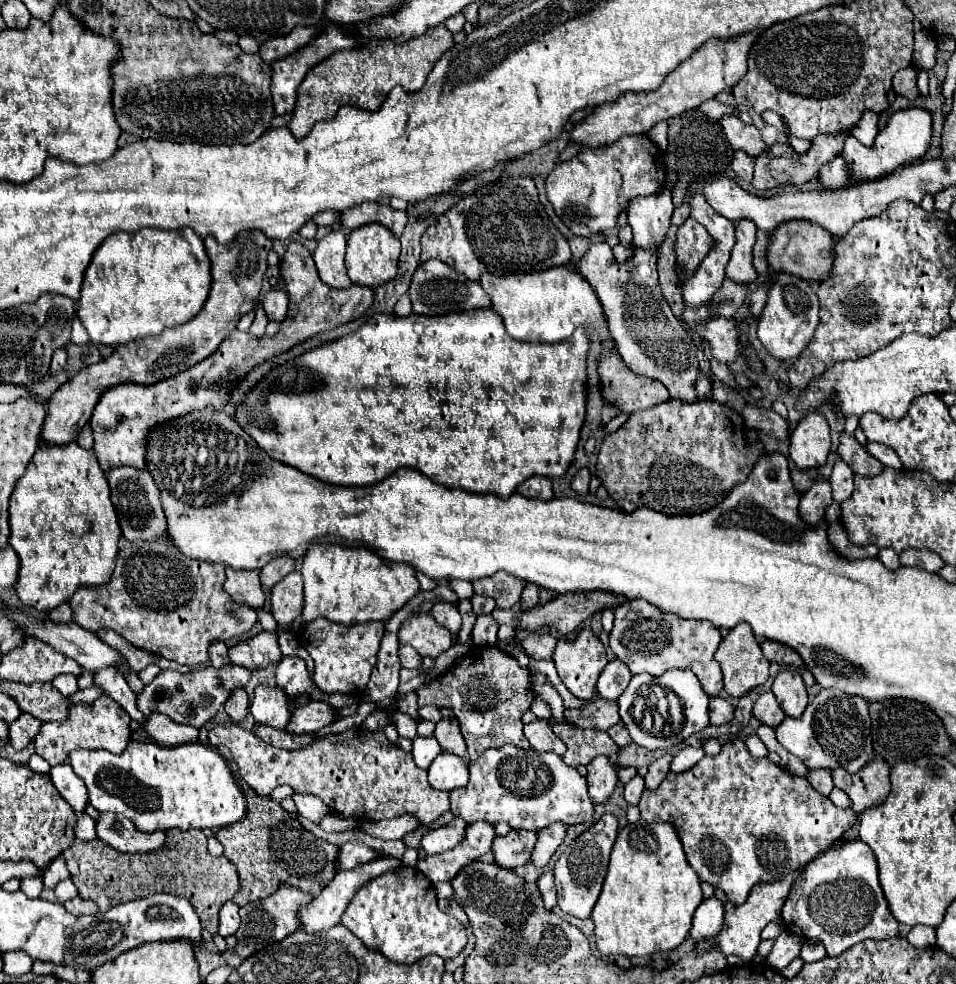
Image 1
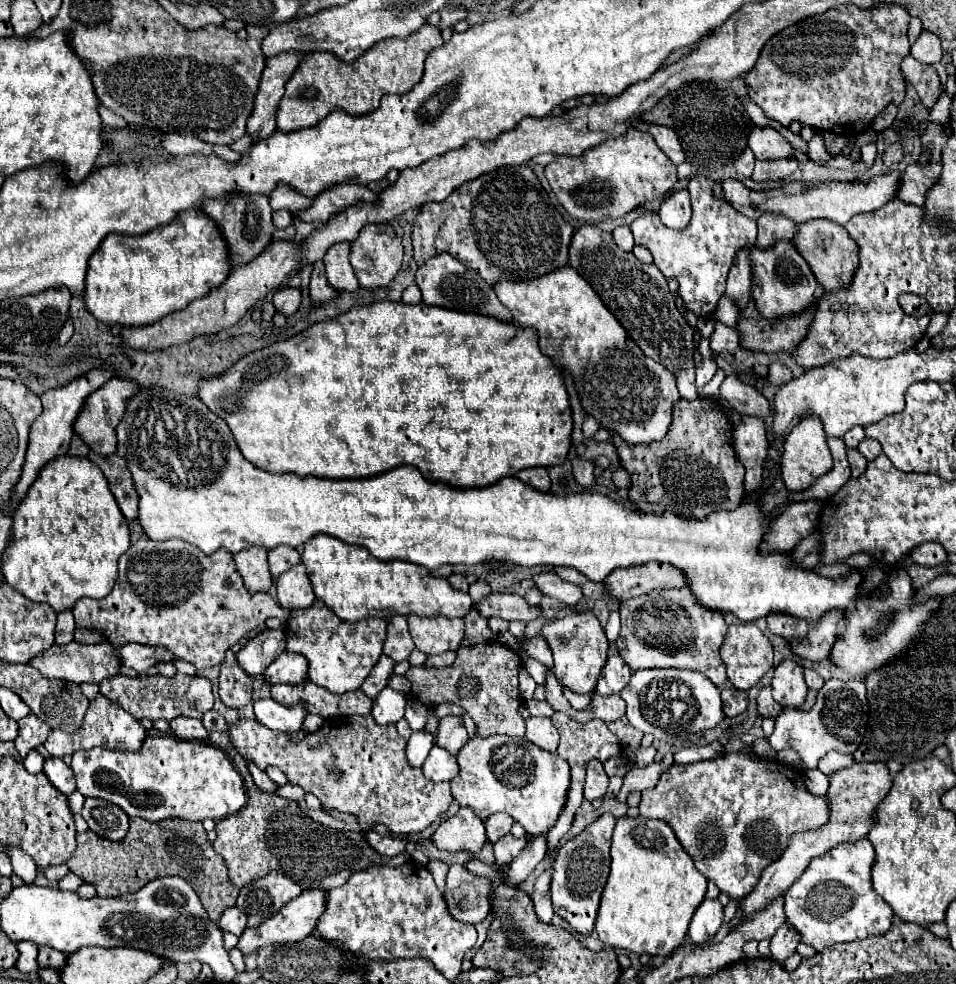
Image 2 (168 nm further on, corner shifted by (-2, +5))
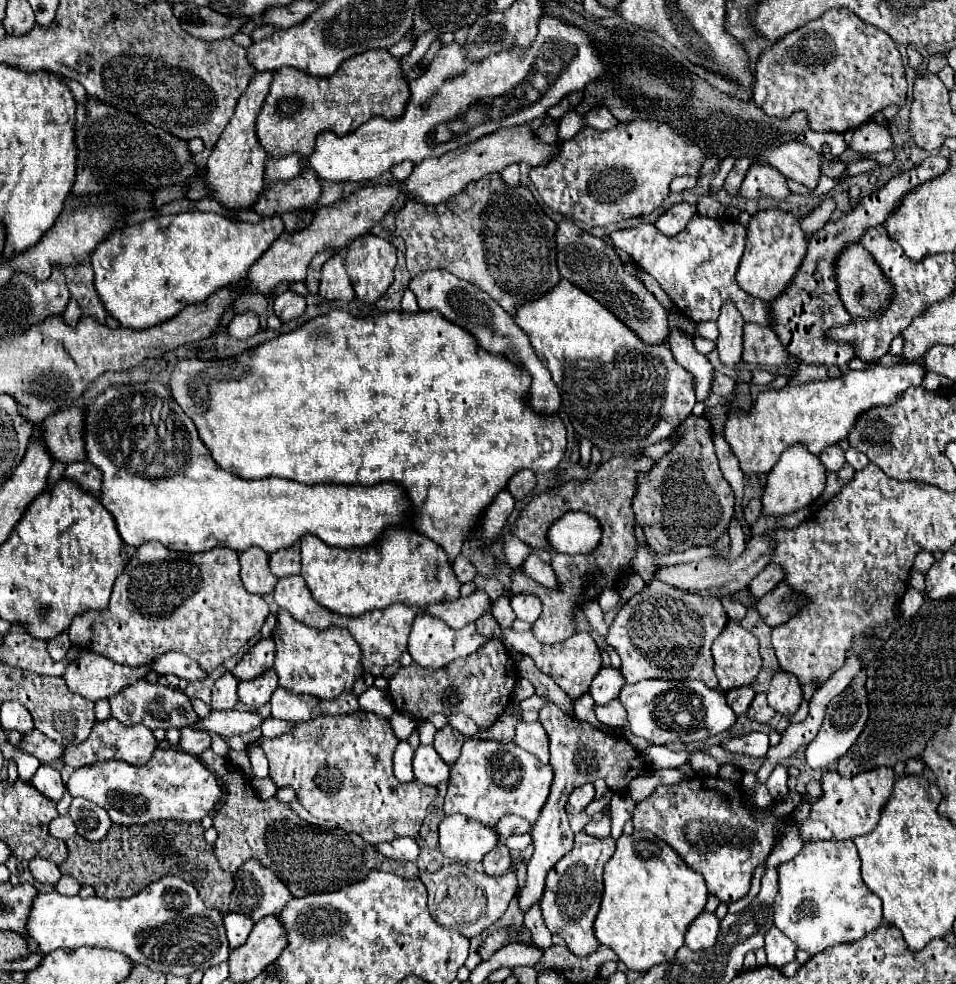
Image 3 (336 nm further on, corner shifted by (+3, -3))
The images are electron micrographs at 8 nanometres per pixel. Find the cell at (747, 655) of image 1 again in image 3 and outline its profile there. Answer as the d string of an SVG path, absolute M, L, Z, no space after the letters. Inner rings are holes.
M729 621L713 643L715 675L723 691L753 685L761 671L757 637L739 623Z

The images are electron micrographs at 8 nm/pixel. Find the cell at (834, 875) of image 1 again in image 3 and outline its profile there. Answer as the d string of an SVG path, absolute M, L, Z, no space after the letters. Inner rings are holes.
M851 839L843 843L835 841L821 841L821 843L807 843L791 861L779 865L779 893L773 903L773 921L779 931L783 931L799 949L807 951L809 955L821 953L825 947L833 947L835 943L855 943L863 939L863 935L871 933L875 927L883 923L881 915L881 901L875 893L871 893L859 871L859 853Z

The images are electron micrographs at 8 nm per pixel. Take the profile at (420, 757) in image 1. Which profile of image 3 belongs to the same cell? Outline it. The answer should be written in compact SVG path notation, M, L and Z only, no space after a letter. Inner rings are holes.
M401 741L395 749L395 757L393 757L393 771L395 771L395 777L403 783L407 781L413 781L413 767L411 767L411 759L415 755L415 749L407 743L407 741Z

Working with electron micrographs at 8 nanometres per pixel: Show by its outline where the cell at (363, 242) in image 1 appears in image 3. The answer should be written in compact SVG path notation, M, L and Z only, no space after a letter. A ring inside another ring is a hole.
M367 233L367 235L361 235L359 239L351 241L351 245L347 247L347 253L345 253L345 269L353 283L355 295L365 303L377 301L387 291L387 287L393 283L395 263L397 263L395 247L387 239Z

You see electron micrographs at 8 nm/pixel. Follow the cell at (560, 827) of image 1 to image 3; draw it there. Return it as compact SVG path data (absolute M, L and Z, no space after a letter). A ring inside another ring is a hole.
M515 857L509 871L501 877L489 877L485 873L477 873L469 867L463 867L461 863L447 863L437 873L421 871L419 879L423 881L423 885L429 891L431 917L439 925L443 925L447 929L453 929L467 939L477 937L479 933L489 929L505 913L505 909L509 907L509 901L519 891L517 867L523 865L523 863L527 863L527 859Z

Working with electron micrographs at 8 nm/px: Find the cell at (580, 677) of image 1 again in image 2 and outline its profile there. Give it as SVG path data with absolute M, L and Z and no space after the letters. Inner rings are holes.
M574 613L564 619L546 621L538 631L546 639L554 655L554 675L556 679L574 693L592 693L598 681L598 675L608 659L608 641L600 621L592 613Z

